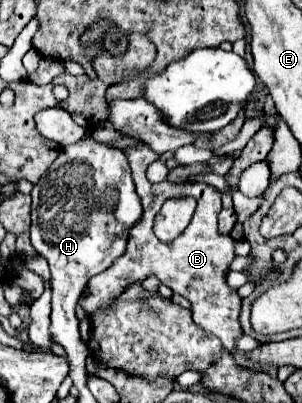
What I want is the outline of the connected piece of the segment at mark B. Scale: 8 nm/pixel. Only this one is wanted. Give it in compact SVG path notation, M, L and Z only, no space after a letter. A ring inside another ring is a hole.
M136 144L136 146L124 148L122 152L128 158L132 178L136 184L136 192L144 206L144 214L142 214L142 220L130 230L126 254L122 258L118 258L108 270L90 278L90 282L86 284L88 296L80 302L82 310L86 312L86 316L92 316L94 312L108 308L118 298L118 294L122 294L132 284L142 284L148 276L158 276L158 280L162 284L166 284L172 292L176 292L192 302L192 318L196 320L196 324L204 330L212 332L214 336L218 336L228 352L234 352L234 342L238 336L242 336L242 326L236 320L236 308L240 308L242 300L236 294L236 290L232 290L226 284L228 264L234 260L234 240L230 236L218 234L217 222L218 214L222 210L222 194L214 188L208 188L210 184L202 184L202 182L196 182L196 184L172 184L172 182L152 184L148 178L144 178L144 172L146 172L148 164L156 160L156 158L148 160L148 156L154 156L154 150L150 150L150 146L146 146L146 144ZM160 186L184 186L184 188L182 190L160 190ZM174 196L176 198L194 196L198 200L194 220L182 232L182 236L178 236L176 240L160 242L152 230L154 216L158 214L158 208L162 208L162 198L174 198Z

